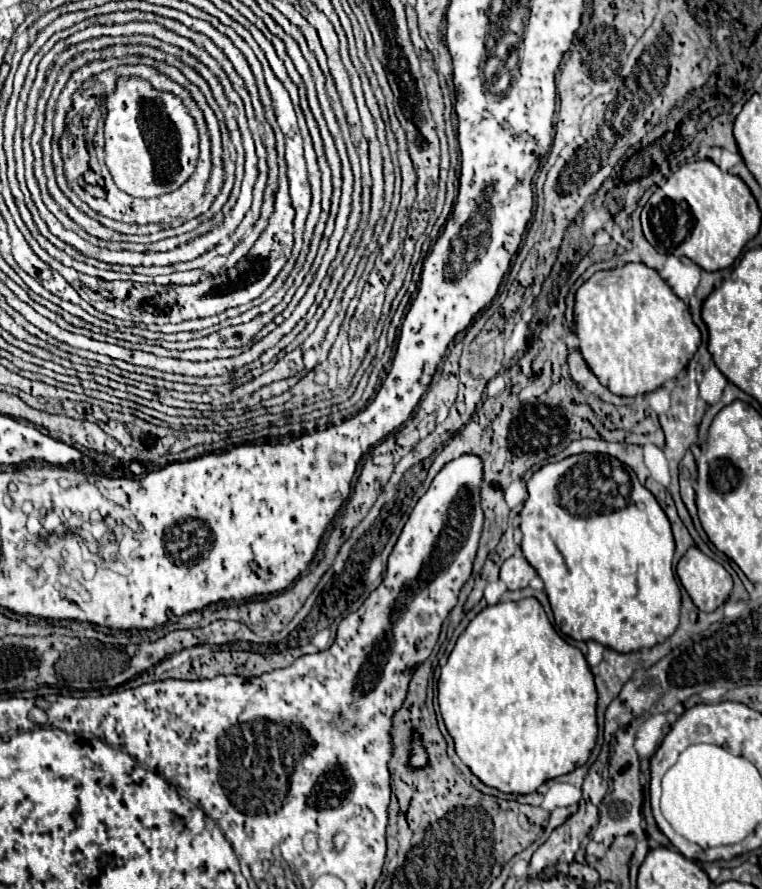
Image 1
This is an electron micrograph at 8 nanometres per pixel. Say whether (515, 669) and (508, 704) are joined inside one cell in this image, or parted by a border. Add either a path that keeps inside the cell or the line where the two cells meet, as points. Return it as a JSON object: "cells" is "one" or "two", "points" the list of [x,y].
{"cells":"one","points":[[513,689]]}

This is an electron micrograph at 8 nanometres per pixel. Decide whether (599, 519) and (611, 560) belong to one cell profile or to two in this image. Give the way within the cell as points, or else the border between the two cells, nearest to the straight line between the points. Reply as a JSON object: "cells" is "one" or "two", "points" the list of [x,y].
{"cells":"one","points":[[610,540]]}

